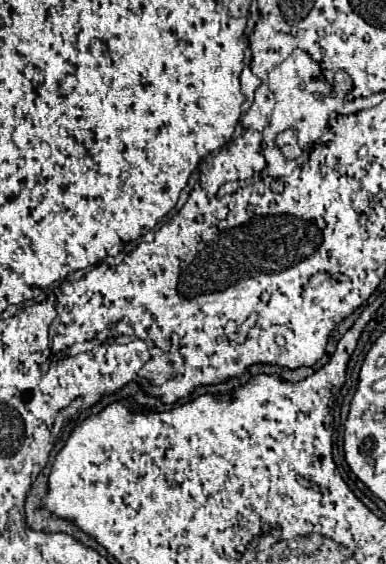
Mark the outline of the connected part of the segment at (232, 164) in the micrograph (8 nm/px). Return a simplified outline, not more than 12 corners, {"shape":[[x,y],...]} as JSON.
{"shape":[[246,132],[200,168],[224,168],[224,184],[266,168],[262,132]]}

